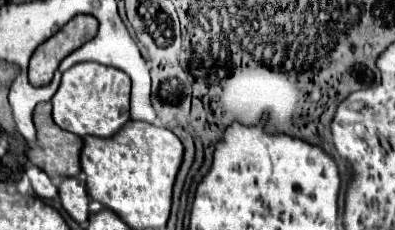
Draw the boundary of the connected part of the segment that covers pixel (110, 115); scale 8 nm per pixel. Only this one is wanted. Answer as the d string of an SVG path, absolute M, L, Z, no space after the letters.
M78 63L62 75L62 83L52 97L52 117L64 131L80 137L112 137L130 119L130 77L100 63Z

